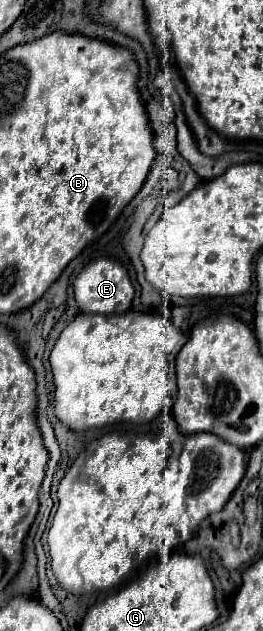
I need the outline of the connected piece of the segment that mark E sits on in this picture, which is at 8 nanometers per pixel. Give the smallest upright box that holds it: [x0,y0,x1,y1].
[74,258,134,314]

